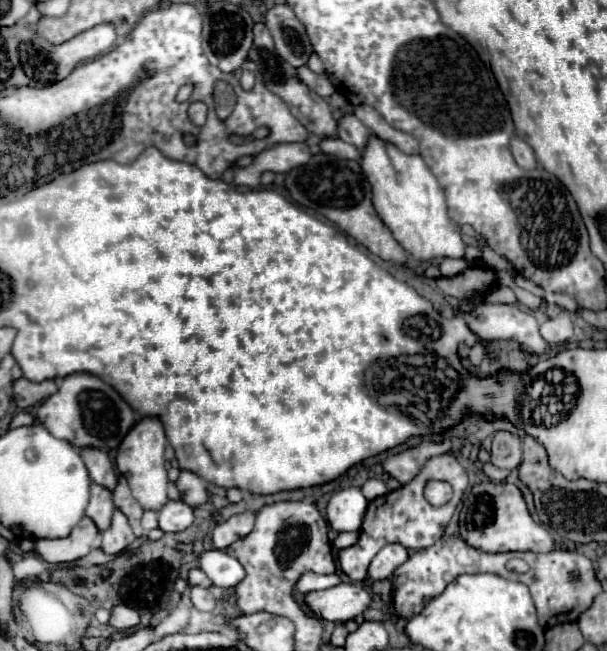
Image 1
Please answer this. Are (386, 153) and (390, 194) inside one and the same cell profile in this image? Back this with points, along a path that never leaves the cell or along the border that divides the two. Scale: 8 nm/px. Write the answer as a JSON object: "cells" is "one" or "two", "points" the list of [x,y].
{"cells":"one","points":[[377,174]]}

